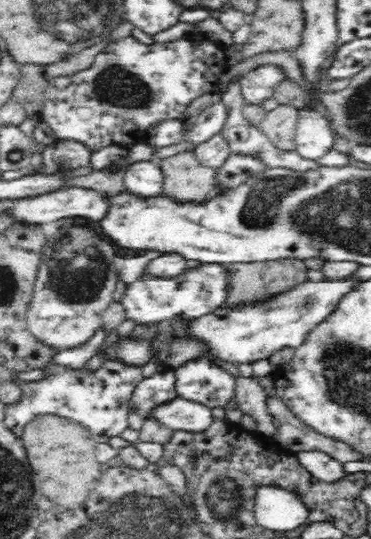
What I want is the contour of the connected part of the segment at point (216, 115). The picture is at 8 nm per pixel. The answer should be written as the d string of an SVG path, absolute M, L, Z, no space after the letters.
M222 100L205 108L195 119L193 126L184 132L184 140L193 145L201 144L212 136L222 132L223 125L229 118L229 109Z

